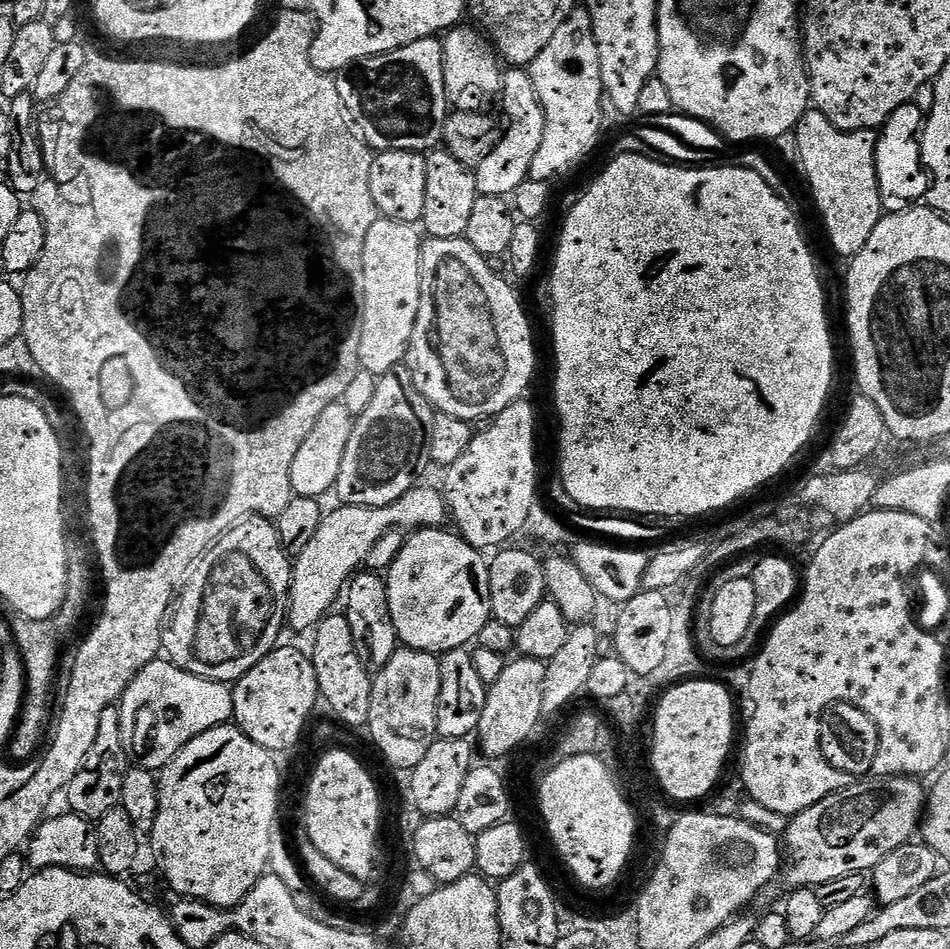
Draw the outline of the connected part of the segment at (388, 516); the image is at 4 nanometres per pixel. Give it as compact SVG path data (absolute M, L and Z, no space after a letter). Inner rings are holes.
M414 486L398 502L390 506L336 506L323 517L318 532L306 548L295 557L292 565L292 595L287 623L298 631L315 629L323 618L333 611L332 603L341 599L354 573L367 561L370 550L386 533L393 530L442 528L449 523L448 502L439 487ZM360 564L360 565L359 565Z

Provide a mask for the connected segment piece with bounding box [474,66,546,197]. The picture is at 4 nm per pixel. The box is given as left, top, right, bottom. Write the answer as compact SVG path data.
M516 66L503 73L503 98L503 119L506 123L500 133L500 141L474 168L476 190L482 196L511 197L515 194L520 185L530 179L530 166L534 162L534 154L538 154L538 146L542 146L542 134L546 134L542 102L534 90L531 75L523 67Z

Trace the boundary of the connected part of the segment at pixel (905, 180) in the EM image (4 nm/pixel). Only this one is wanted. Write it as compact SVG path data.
M903 104L894 110L894 114L890 114L888 121L879 129L876 137L876 169L885 213L903 212L928 195L930 177L920 149L925 119L926 113L917 104Z

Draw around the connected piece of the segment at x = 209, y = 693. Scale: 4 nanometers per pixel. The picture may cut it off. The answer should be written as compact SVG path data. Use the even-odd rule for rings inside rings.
M167 658L151 660L139 674L132 679L118 701L120 709L120 729L129 745L136 744L134 760L139 767L149 768L159 773L175 756L198 734L206 734L206 730L214 730L218 726L229 723L233 719L234 698L232 688L227 683L218 680L207 680L201 676L182 670L177 664ZM140 732L148 735L148 740L140 740Z

